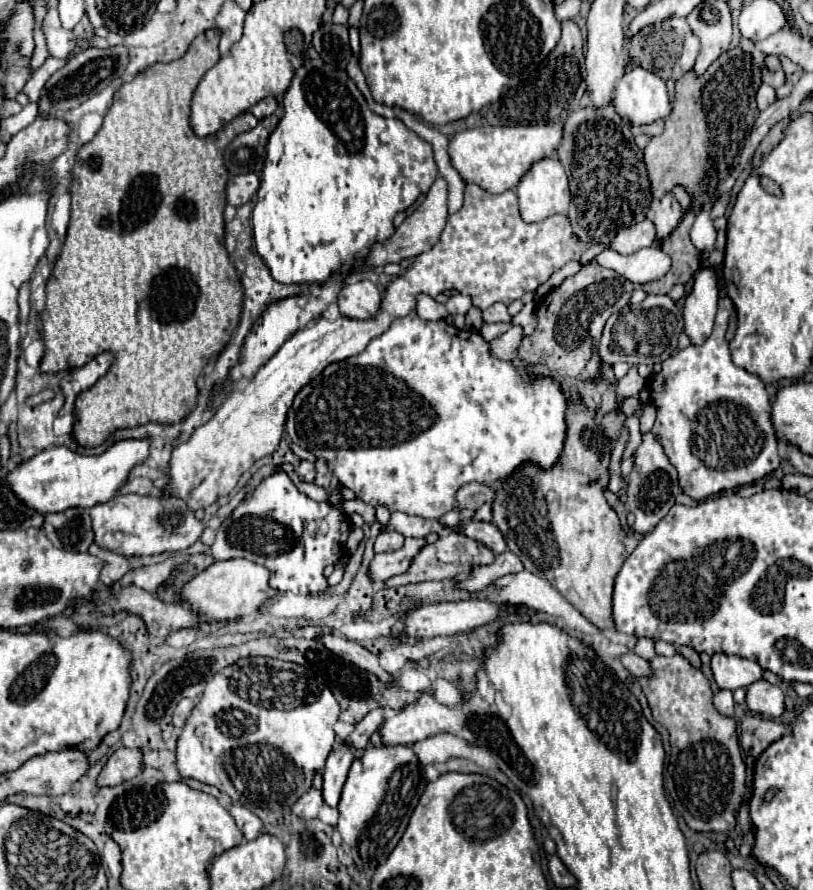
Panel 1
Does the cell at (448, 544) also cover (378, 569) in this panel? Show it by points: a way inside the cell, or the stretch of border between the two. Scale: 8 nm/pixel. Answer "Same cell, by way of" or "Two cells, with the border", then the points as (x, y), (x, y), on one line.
Two cells, with the border (384, 585), (397, 575), (406, 573), (413, 557), (426, 544)

